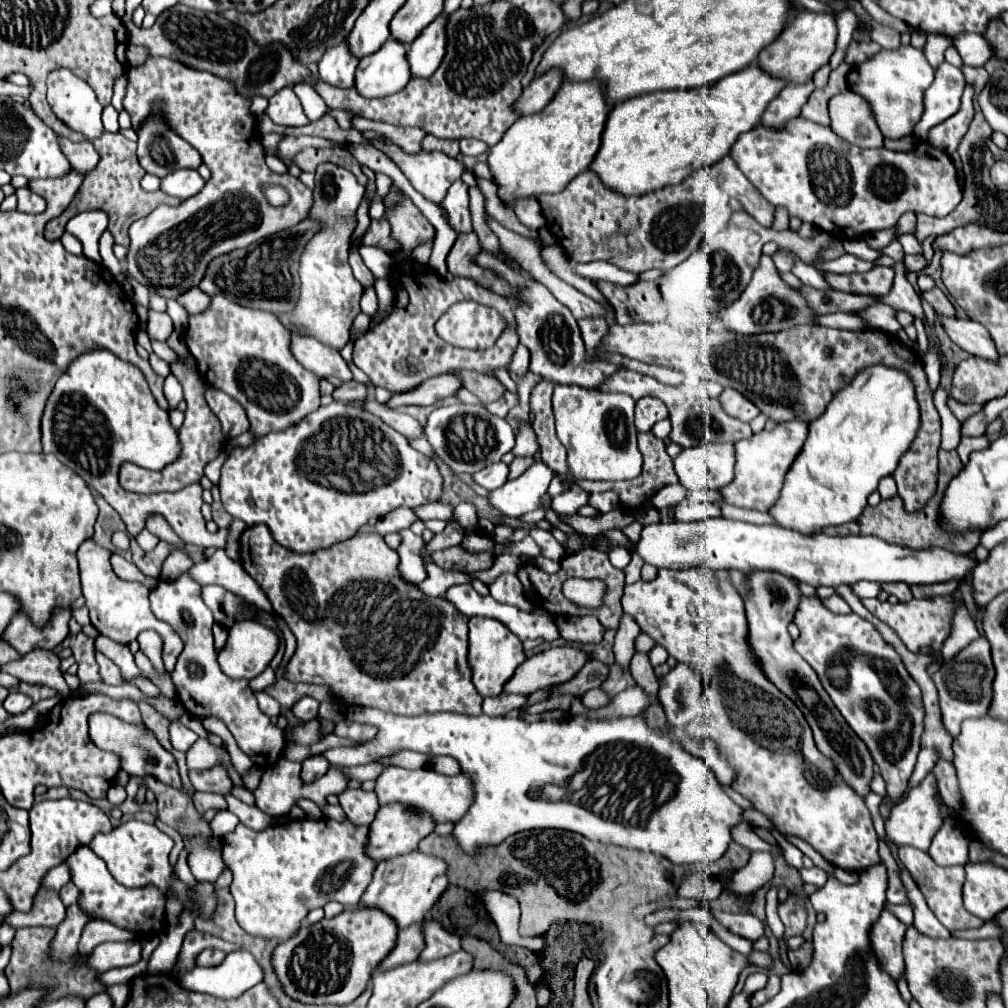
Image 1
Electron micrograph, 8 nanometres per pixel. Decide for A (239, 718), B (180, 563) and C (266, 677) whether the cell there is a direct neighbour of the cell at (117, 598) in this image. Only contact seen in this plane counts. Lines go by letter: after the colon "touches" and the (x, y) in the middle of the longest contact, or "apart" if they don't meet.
A: touches (170, 626)
B: apart
C: apart

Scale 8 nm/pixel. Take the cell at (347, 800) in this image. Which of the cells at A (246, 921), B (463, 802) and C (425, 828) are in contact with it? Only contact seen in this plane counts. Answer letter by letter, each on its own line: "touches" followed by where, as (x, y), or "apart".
A: touches (355, 824)
B: touches (376, 798)
C: touches (374, 817)

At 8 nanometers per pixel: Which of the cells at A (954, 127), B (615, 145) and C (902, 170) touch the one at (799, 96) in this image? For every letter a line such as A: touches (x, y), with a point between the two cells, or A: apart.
A: apart
B: touches (770, 101)
C: touches (778, 127)

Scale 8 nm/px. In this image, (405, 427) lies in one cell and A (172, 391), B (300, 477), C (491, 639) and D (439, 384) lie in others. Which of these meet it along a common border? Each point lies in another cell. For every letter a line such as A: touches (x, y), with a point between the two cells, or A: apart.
A: apart
B: touches (387, 423)
C: apart
D: touches (390, 408)

